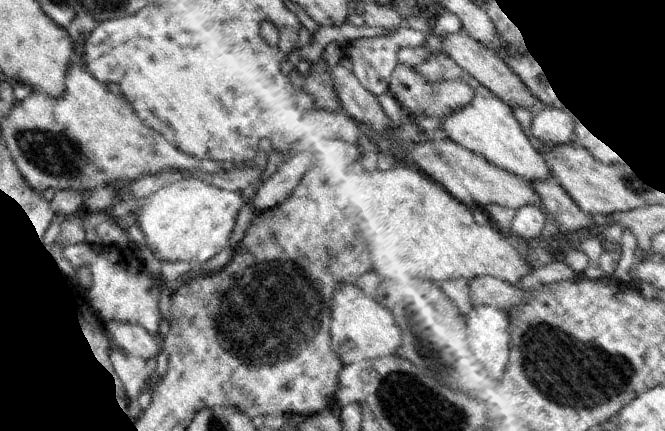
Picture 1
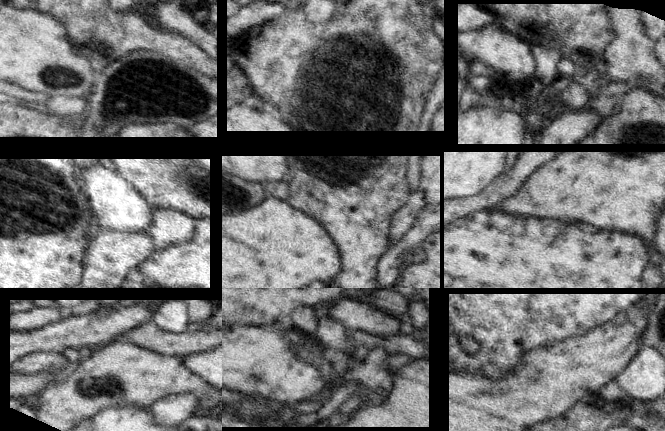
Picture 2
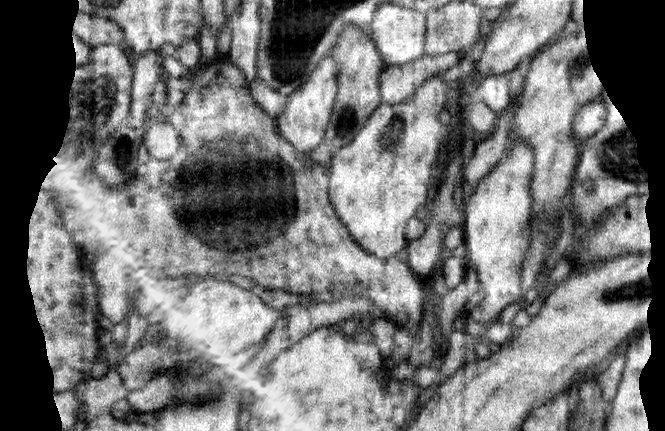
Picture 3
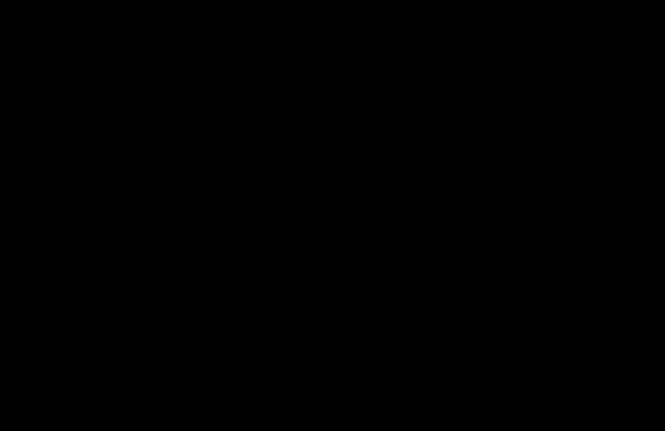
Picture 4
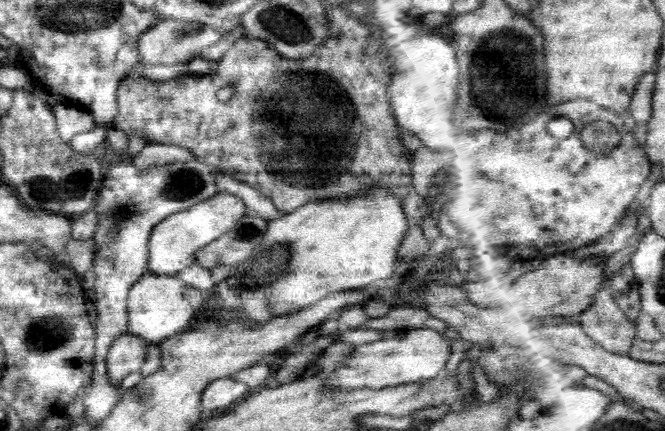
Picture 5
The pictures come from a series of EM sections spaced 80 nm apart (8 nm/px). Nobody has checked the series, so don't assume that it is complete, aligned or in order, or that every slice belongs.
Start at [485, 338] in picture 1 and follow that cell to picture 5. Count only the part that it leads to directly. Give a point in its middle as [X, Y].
[160, 306]

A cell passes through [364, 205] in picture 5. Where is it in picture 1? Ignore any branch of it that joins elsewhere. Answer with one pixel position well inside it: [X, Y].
[401, 221]

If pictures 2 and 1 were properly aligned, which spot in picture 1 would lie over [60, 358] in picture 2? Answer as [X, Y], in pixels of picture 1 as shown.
[646, 225]

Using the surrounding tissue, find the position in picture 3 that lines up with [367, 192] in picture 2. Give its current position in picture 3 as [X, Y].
[287, 245]

